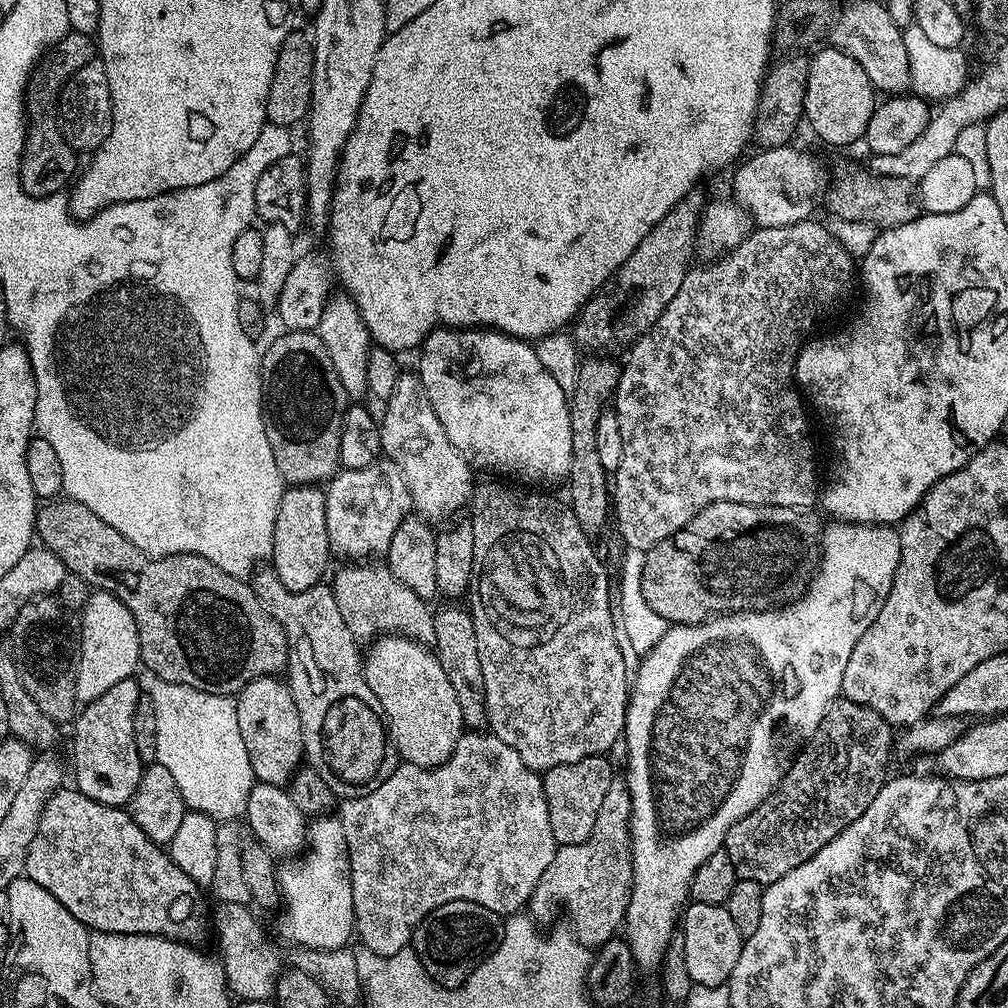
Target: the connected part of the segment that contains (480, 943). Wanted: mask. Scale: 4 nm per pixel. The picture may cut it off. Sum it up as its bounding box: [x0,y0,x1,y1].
[411,900,497,986]

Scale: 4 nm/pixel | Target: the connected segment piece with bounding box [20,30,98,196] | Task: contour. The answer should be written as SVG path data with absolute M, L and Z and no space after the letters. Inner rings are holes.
M70 30L52 45L46 59L34 73L34 79L26 92L26 112L30 119L24 134L24 156L20 159L20 184L30 196L55 196L67 189L70 181L77 175L77 149L68 145L60 129L58 93L73 74L82 70L86 62L93 60L97 52L93 37Z

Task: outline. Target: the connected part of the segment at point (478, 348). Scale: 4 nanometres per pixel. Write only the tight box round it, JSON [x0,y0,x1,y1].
[418,326,570,486]

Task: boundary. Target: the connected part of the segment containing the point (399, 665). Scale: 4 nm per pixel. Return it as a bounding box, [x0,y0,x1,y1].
[362,635,466,768]

